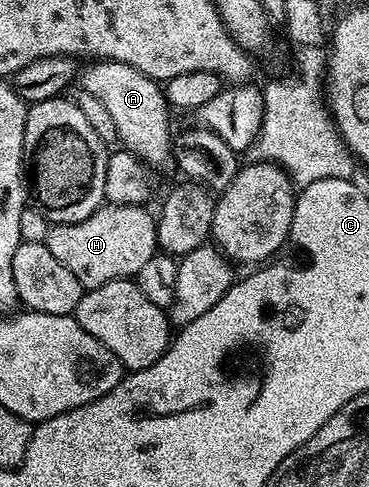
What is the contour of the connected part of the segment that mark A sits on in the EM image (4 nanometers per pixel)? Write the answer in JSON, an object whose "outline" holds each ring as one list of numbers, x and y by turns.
{"outline":[[102,60,92,62,88,69,78,76,78,87,86,90,86,94,94,94,106,106,110,118,114,118,116,135,119,143,127,151,133,152,138,159,143,160,149,169,156,170,174,156,174,141,172,132,168,129,168,112,170,105,164,97,163,87,157,81,151,80,146,74,126,66,122,62]]}

